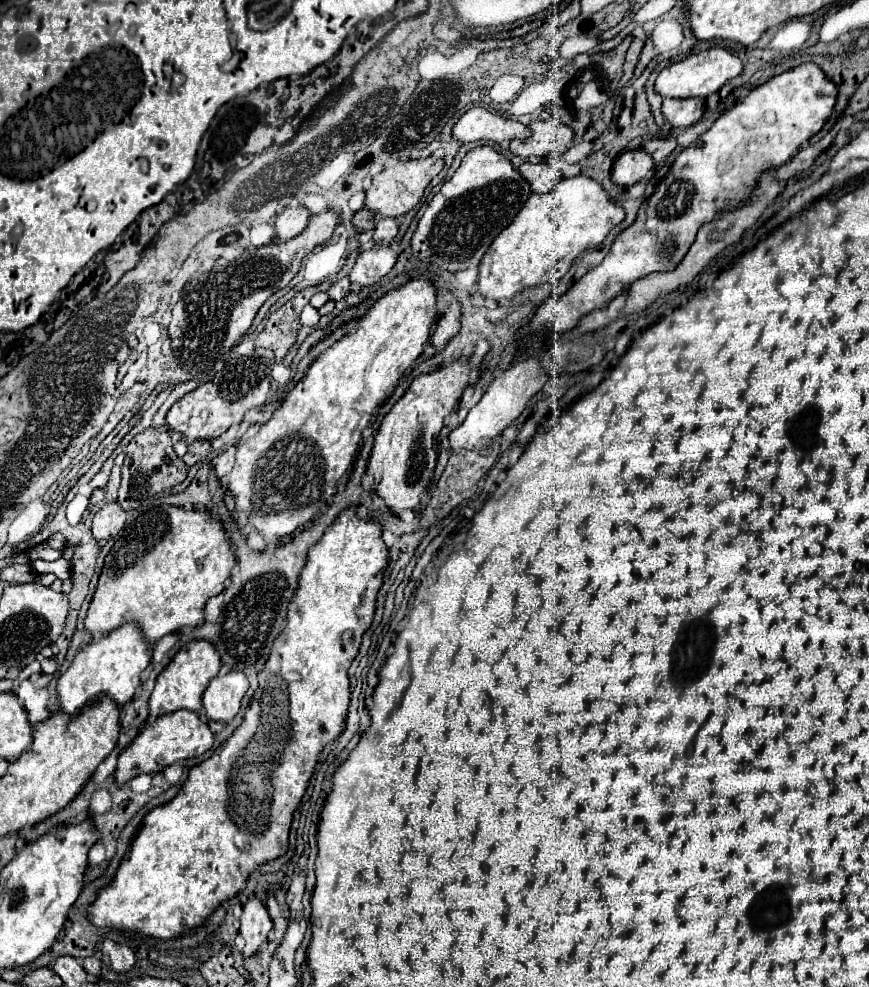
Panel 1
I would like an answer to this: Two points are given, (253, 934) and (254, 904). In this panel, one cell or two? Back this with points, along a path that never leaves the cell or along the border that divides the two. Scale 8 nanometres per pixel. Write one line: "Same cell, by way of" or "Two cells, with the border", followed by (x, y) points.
Same cell, by way of (247, 922)

